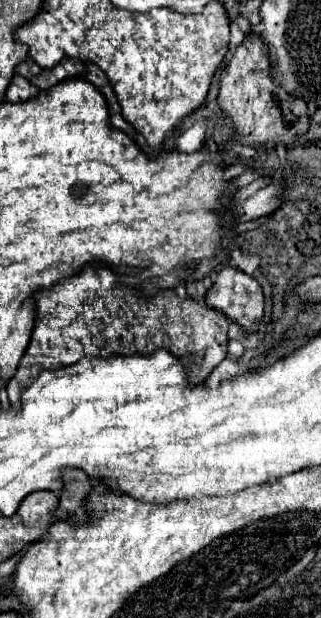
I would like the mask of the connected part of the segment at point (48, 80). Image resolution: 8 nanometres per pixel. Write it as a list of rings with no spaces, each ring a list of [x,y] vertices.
[[[43,70],[41,74],[33,76],[29,82],[33,82],[37,88],[39,88],[39,86],[53,86],[53,84],[57,82],[57,78],[53,76],[53,72],[51,72],[51,70]]]

